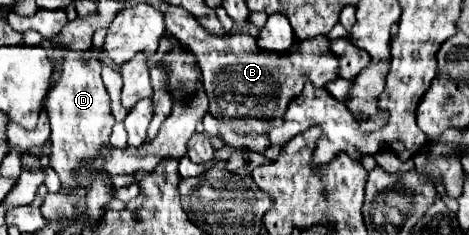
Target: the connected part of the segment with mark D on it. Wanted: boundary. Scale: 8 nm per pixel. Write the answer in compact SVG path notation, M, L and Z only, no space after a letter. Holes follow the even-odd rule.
M68 48L66 50L66 58L62 60L62 70L60 70L60 76L56 80L56 84L48 90L48 96L44 100L44 106L46 106L46 114L50 118L50 128L52 128L52 146L50 146L50 166L58 172L60 180L62 180L62 186L76 186L72 174L74 170L80 166L82 160L94 160L94 166L96 168L102 168L102 158L100 158L100 148L102 146L108 146L108 138L110 138L110 132L112 132L112 126L114 126L114 116L110 112L110 96L104 88L104 82L102 82L102 64L94 58L94 50L72 50ZM90 54L90 58L86 60L84 56Z

